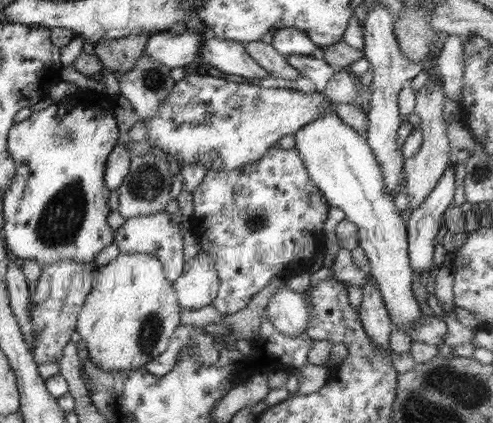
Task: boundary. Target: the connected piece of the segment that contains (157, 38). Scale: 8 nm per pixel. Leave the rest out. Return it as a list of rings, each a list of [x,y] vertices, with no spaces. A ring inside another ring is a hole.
[[[187,29],[182,34],[171,35],[168,31],[151,35],[143,53],[154,61],[174,69],[182,67],[192,61],[197,61],[204,39],[203,31],[195,32]]]

